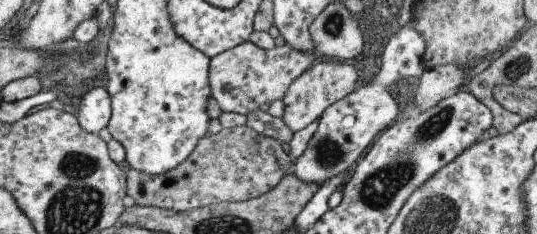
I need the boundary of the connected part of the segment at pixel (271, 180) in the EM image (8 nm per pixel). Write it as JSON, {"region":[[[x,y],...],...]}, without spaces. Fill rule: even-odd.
{"region":[[[241,125],[206,135],[186,160],[164,174],[146,175],[126,167],[125,184],[127,195],[134,198],[136,205],[184,212],[222,201],[258,198],[276,188],[291,172],[293,163],[281,142]]]}

